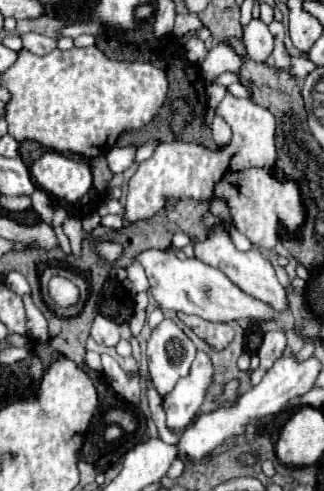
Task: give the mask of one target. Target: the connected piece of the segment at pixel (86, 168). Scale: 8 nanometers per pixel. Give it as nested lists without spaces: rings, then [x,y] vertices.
[[[54,151],[44,153],[32,165],[32,175],[44,191],[68,203],[82,199],[92,187],[92,163],[76,161]]]

